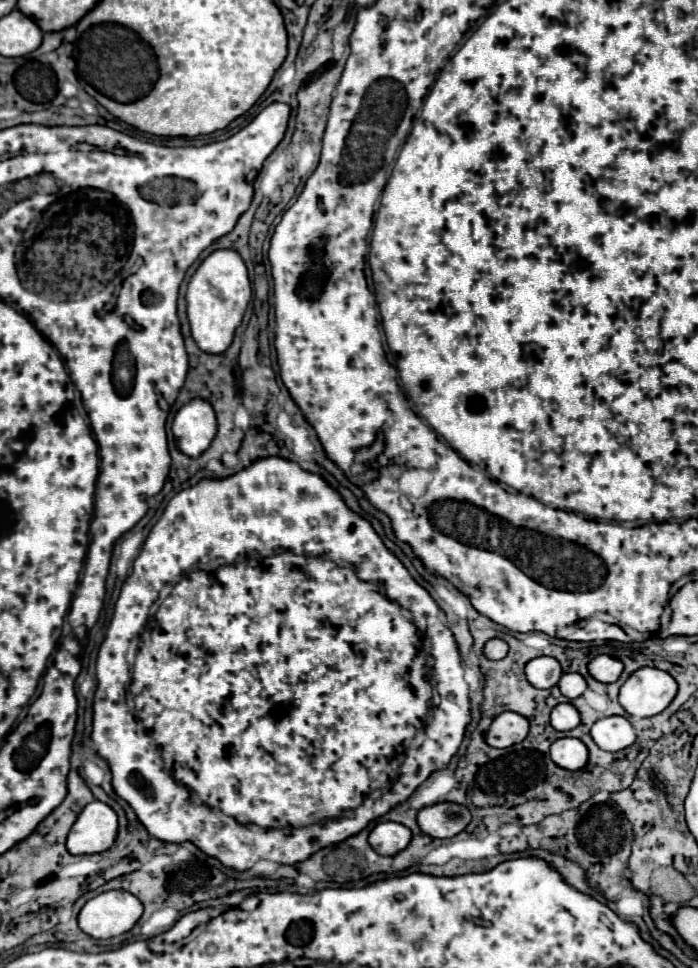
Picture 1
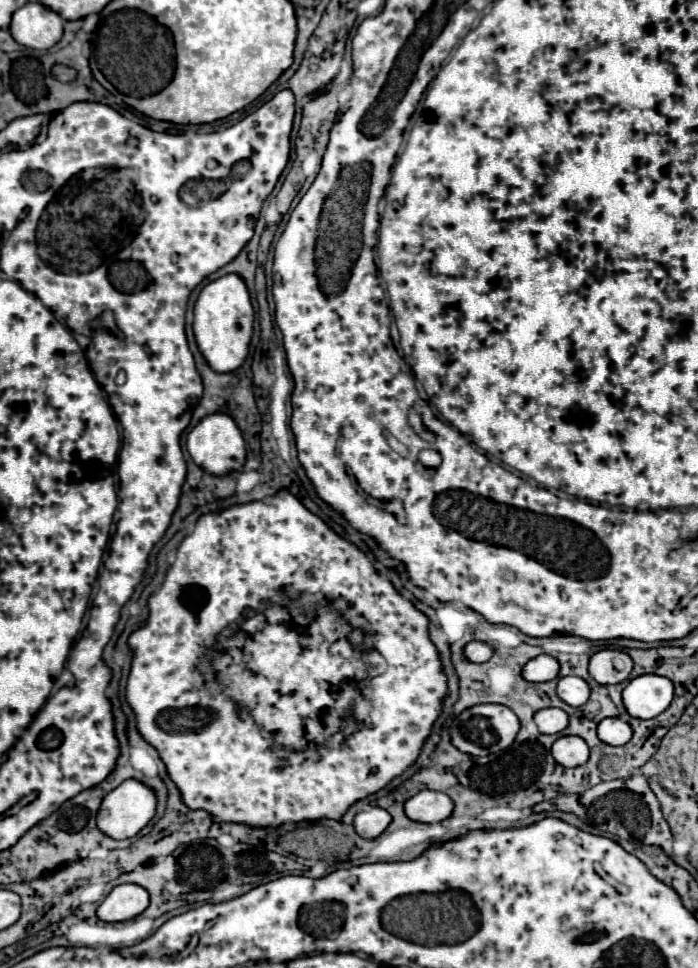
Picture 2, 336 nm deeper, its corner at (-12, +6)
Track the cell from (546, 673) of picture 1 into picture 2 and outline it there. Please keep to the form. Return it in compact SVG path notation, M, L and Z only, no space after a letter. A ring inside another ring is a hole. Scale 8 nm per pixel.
M538 655L534 659L530 659L524 667L522 667L522 677L526 681L532 683L542 683L542 681L552 681L558 677L560 665L554 657L550 655Z

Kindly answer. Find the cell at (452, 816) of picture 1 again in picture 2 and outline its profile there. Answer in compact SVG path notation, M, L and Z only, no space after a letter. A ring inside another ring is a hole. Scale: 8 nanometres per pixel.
M420 791L404 803L404 813L412 821L420 823L440 823L452 815L454 803L446 793L440 791Z

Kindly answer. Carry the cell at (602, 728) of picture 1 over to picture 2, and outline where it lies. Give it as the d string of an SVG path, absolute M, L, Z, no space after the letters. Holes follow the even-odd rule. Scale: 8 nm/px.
M618 717L602 719L598 725L598 739L608 745L626 745L630 737L632 737L632 727Z

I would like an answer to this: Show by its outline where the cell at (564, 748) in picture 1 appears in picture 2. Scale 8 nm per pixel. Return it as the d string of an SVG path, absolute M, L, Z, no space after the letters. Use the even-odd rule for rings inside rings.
M560 737L552 745L552 757L564 767L578 767L588 761L588 745L580 737Z

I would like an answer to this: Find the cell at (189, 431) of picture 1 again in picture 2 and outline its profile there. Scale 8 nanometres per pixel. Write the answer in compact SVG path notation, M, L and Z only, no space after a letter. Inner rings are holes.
M214 413L204 417L190 433L188 433L188 441L186 441L188 453L194 459L194 463L204 469L208 475L228 475L232 471L240 471L246 463L246 443L244 437L240 433L240 429L236 427L234 419L226 413Z

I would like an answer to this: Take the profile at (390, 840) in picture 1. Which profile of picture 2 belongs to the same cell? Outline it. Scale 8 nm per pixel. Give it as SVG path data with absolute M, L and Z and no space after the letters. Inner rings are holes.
M370 807L366 811L356 813L354 829L364 839L376 839L390 825L390 821L392 821L392 817L388 811L380 809L380 807Z

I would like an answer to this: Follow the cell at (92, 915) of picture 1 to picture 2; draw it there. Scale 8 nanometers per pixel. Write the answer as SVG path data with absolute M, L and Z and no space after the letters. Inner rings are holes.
M116 885L104 903L98 907L102 921L118 923L140 915L148 907L148 891L138 885Z

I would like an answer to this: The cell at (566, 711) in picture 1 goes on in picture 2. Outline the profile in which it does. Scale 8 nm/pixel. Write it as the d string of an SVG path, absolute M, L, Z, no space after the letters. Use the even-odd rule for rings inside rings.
M542 709L542 711L536 711L534 713L534 723L538 725L540 733L546 733L546 735L552 735L552 733L560 733L566 729L568 725L568 715L562 711L562 709Z

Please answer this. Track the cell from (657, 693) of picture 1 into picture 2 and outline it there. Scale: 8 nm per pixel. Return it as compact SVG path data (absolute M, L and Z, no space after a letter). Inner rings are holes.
M640 675L622 691L626 711L636 719L652 719L660 715L674 697L674 685L660 675Z

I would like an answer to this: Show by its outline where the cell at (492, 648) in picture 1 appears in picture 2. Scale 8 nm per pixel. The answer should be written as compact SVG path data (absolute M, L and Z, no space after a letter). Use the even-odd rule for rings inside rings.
M472 641L464 647L464 657L470 661L470 663L484 663L492 657L492 647L486 645L486 643L480 643L480 641Z

